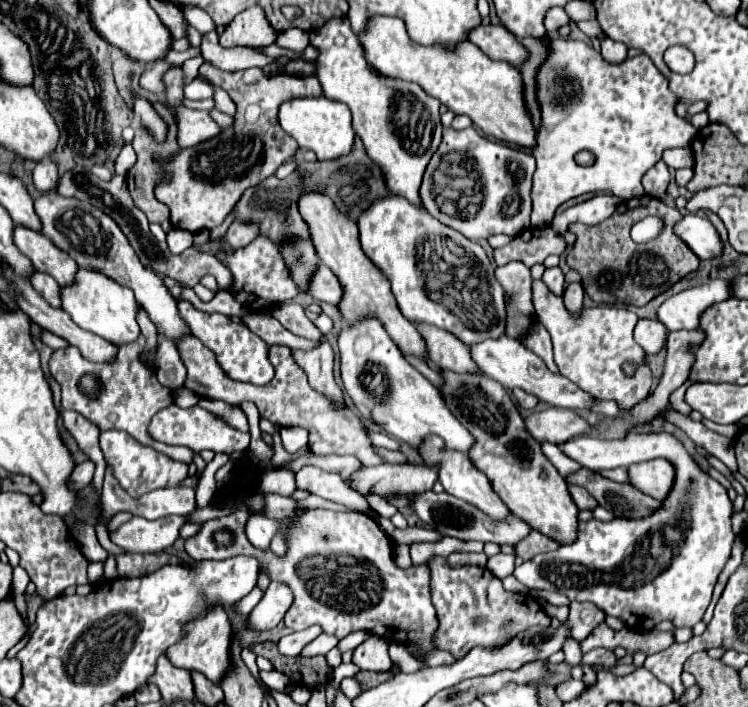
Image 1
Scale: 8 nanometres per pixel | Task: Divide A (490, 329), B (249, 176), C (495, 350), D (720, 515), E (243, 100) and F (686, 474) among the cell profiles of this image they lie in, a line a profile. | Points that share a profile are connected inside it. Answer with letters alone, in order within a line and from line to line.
A
B E
C
D F

